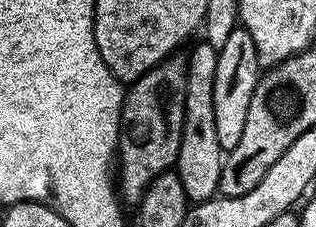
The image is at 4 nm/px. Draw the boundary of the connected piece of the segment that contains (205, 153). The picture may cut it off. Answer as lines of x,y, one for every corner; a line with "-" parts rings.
201,40
193,51
188,51
187,96
185,97
185,119
183,136
179,144
179,156
175,172
183,180
183,192
187,192
190,203
206,202
218,193
223,151
219,135
215,132
215,64
217,49

